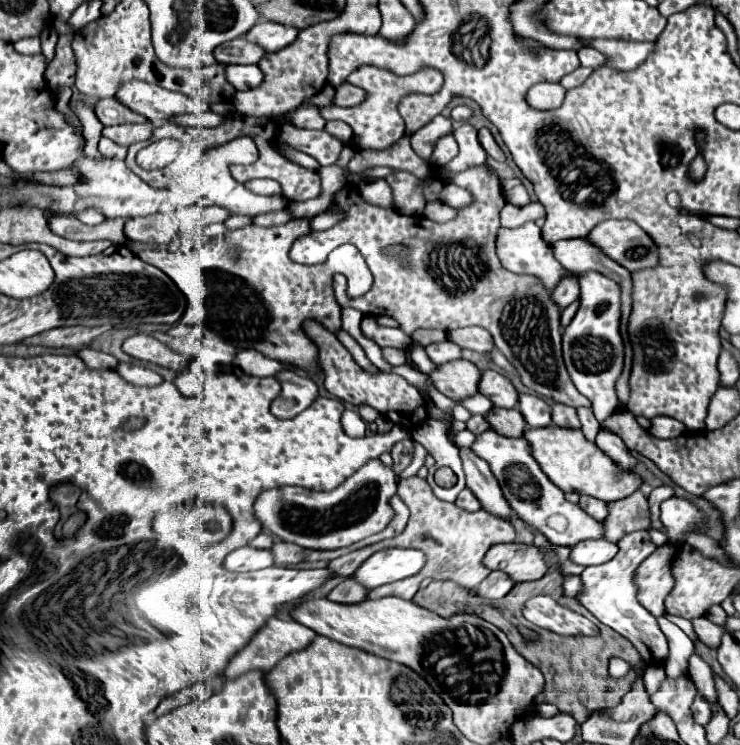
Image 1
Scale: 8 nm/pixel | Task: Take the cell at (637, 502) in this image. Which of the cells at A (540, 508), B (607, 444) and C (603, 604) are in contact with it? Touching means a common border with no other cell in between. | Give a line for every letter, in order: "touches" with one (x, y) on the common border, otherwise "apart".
A: touches (602, 529)
B: apart
C: touches (630, 532)

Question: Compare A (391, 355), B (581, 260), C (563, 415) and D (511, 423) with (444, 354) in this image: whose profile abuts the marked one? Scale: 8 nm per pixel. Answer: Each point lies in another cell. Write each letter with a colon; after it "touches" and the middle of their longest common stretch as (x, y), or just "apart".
A: apart
B: apart
C: apart
D: apart

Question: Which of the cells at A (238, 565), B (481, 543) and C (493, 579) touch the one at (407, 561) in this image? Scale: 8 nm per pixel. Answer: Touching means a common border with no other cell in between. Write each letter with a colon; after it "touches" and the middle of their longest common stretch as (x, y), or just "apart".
A: apart
B: touches (399, 579)
C: apart

